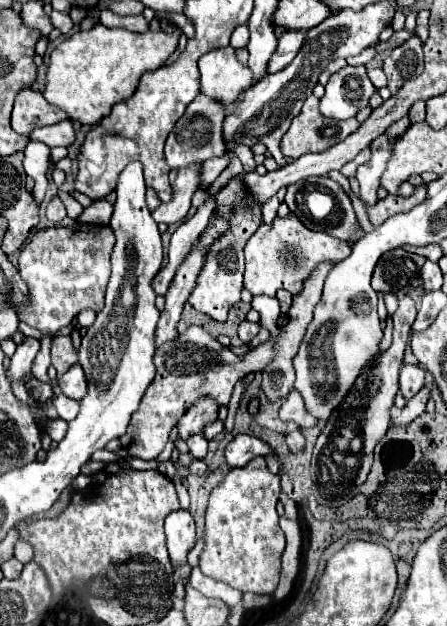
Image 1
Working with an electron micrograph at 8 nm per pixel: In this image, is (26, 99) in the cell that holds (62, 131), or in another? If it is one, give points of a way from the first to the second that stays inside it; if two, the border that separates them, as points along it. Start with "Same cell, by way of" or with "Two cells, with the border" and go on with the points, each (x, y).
Two cells, with the border (28, 136), (33, 130), (36, 130), (37, 128), (46, 125), (51, 125), (68, 119)

